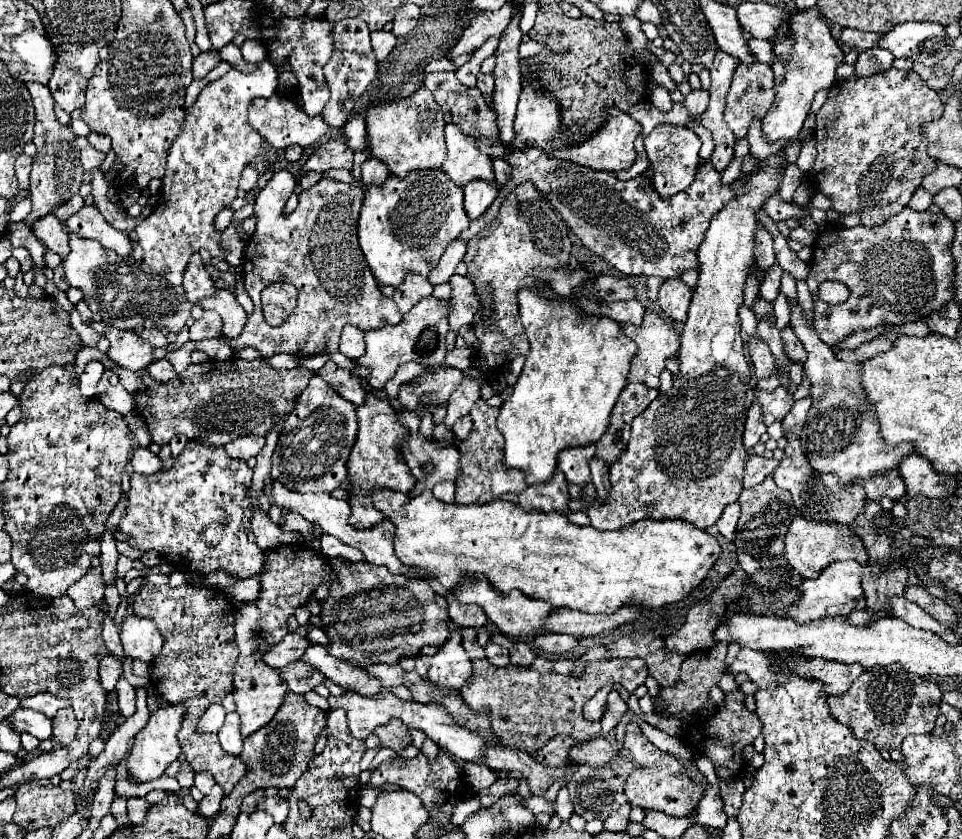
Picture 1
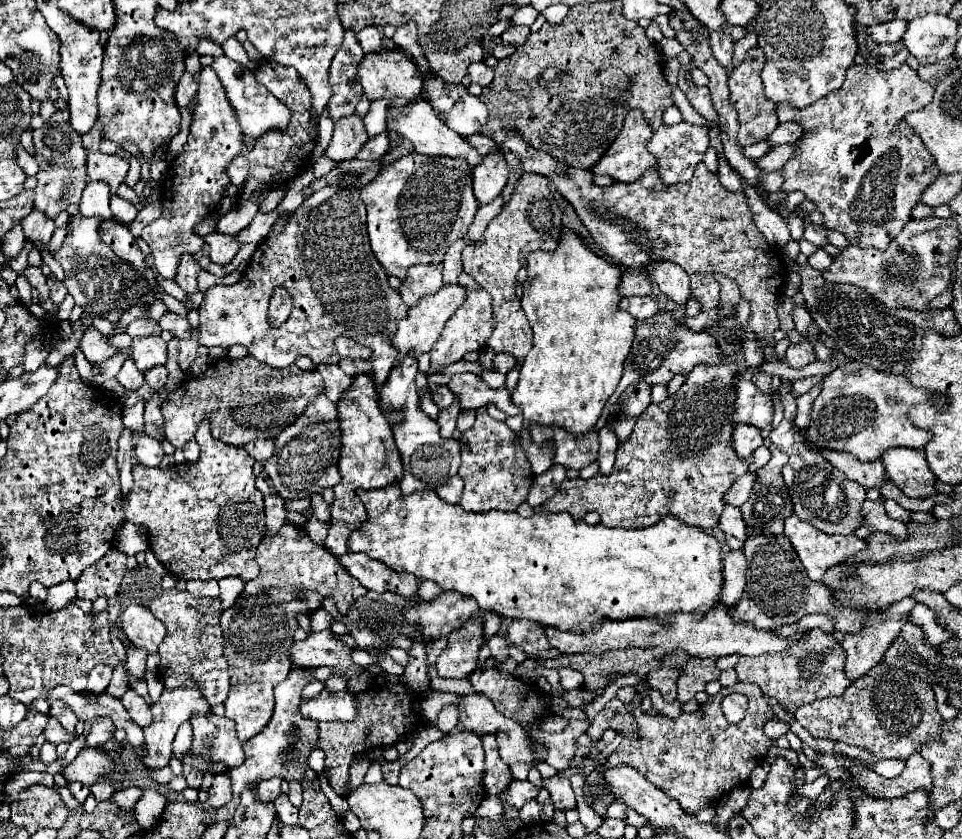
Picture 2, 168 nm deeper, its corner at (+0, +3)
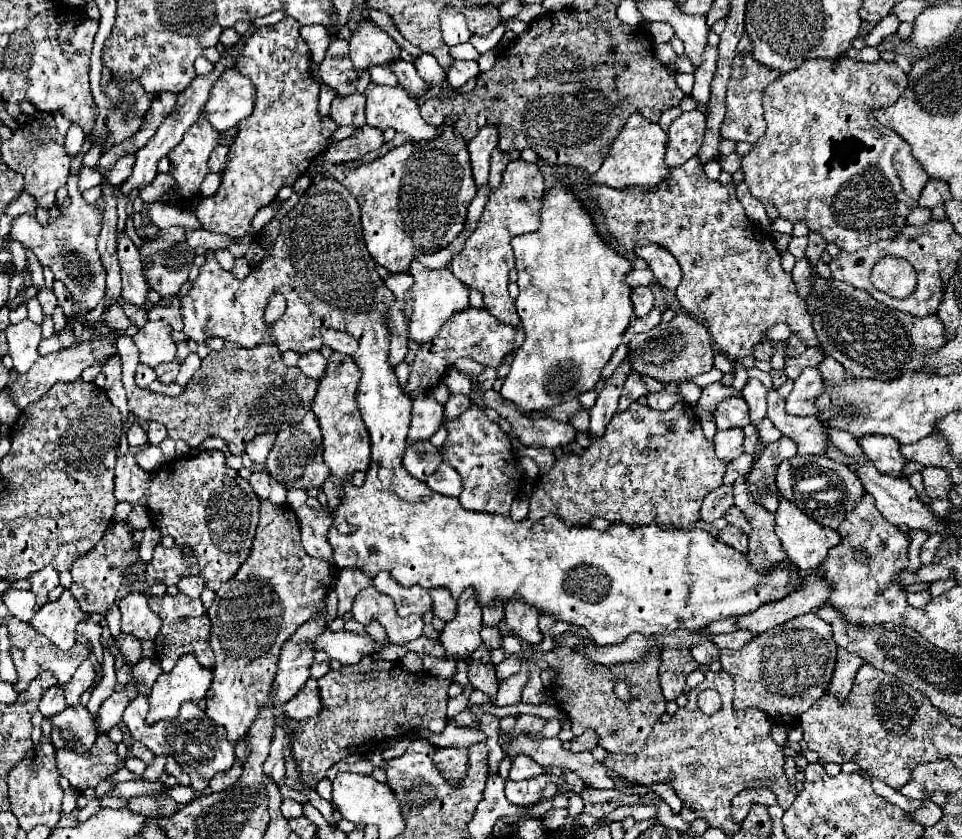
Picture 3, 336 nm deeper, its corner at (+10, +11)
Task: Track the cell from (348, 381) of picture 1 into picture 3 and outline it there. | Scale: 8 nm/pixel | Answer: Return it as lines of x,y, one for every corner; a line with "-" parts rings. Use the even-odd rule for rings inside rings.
309,351
299,359
299,369
305,375
313,377
315,381
319,381
325,375
325,367
327,367
327,359
321,355
321,351

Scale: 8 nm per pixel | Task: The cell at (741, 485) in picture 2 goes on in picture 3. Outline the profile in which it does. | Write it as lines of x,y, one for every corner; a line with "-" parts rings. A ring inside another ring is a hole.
723,485
713,489
705,499
701,507
701,519
703,521
715,521
725,515
725,511
733,505
733,485

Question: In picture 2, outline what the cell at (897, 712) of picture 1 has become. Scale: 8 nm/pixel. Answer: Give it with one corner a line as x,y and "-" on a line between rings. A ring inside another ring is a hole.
885,663
875,665
855,685
847,687
841,697
825,697
799,707
795,719
815,739
843,741
867,749
881,759
899,761
907,761
923,745
937,741
943,723
933,689
921,679
915,679
915,675
887,667

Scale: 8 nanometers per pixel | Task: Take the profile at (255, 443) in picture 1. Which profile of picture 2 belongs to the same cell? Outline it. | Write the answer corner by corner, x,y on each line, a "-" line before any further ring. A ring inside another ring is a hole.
267,439
267,441
253,441
253,443
245,445
243,449
245,449
255,461
265,461
265,459
269,459
269,457
275,453
275,443
273,443
271,439

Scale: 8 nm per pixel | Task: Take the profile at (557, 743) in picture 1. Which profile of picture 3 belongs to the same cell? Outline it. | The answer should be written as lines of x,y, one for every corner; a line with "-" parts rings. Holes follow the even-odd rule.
587,731
571,741
571,751
591,751
597,745
595,731

